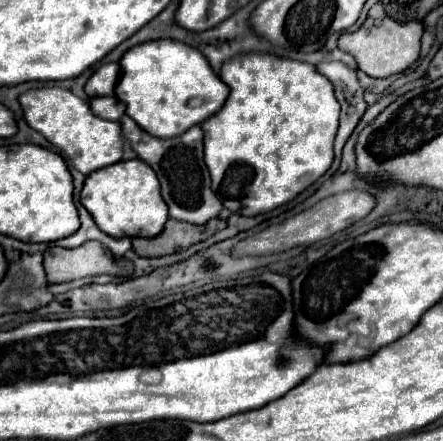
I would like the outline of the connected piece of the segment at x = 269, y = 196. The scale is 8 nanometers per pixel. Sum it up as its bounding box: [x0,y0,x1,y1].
[202,54,340,216]

